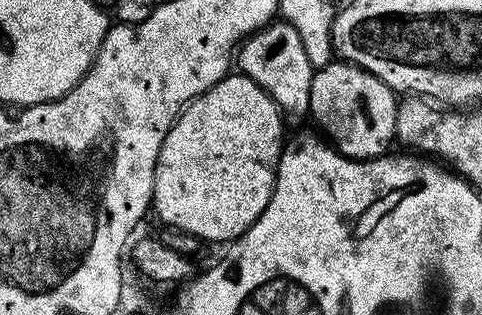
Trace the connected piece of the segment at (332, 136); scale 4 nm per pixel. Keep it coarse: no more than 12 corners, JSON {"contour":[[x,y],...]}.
{"contour":[[356,63],[316,70],[310,118],[349,159],[396,142],[396,92]]}

